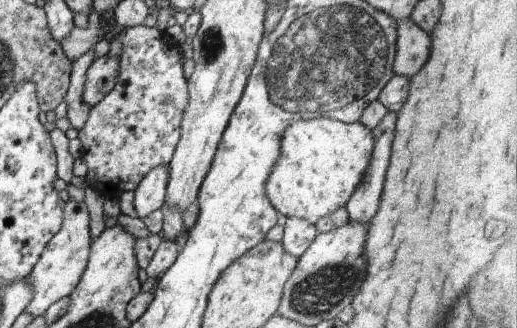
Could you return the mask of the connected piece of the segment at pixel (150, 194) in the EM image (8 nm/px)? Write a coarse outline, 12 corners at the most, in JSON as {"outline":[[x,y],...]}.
{"outline":[[168,167],[152,168],[135,188],[141,220],[165,204]]}

